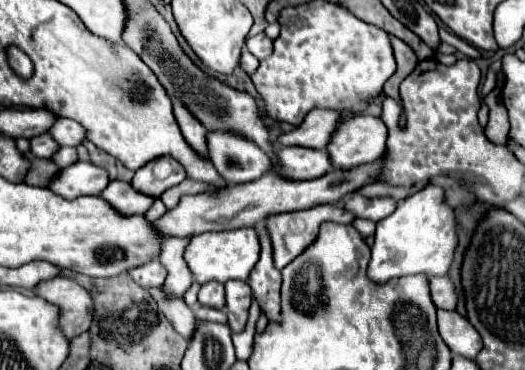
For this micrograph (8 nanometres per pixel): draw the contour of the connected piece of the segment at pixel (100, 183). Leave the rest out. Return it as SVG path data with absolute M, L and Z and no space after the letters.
M76 162L64 170L60 170L58 176L50 182L56 194L64 198L76 198L76 196L92 196L100 194L108 186L108 172L104 168L94 166L92 162Z

